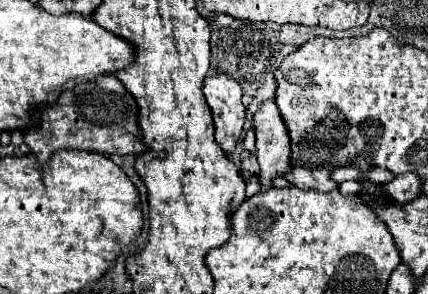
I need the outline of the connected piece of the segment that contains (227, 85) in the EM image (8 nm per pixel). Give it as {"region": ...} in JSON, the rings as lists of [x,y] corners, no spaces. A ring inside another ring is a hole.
{"region":[[[215,74],[205,78],[203,94],[213,114],[215,142],[225,154],[233,154],[245,124],[245,108],[241,104],[243,90],[231,76]]]}

